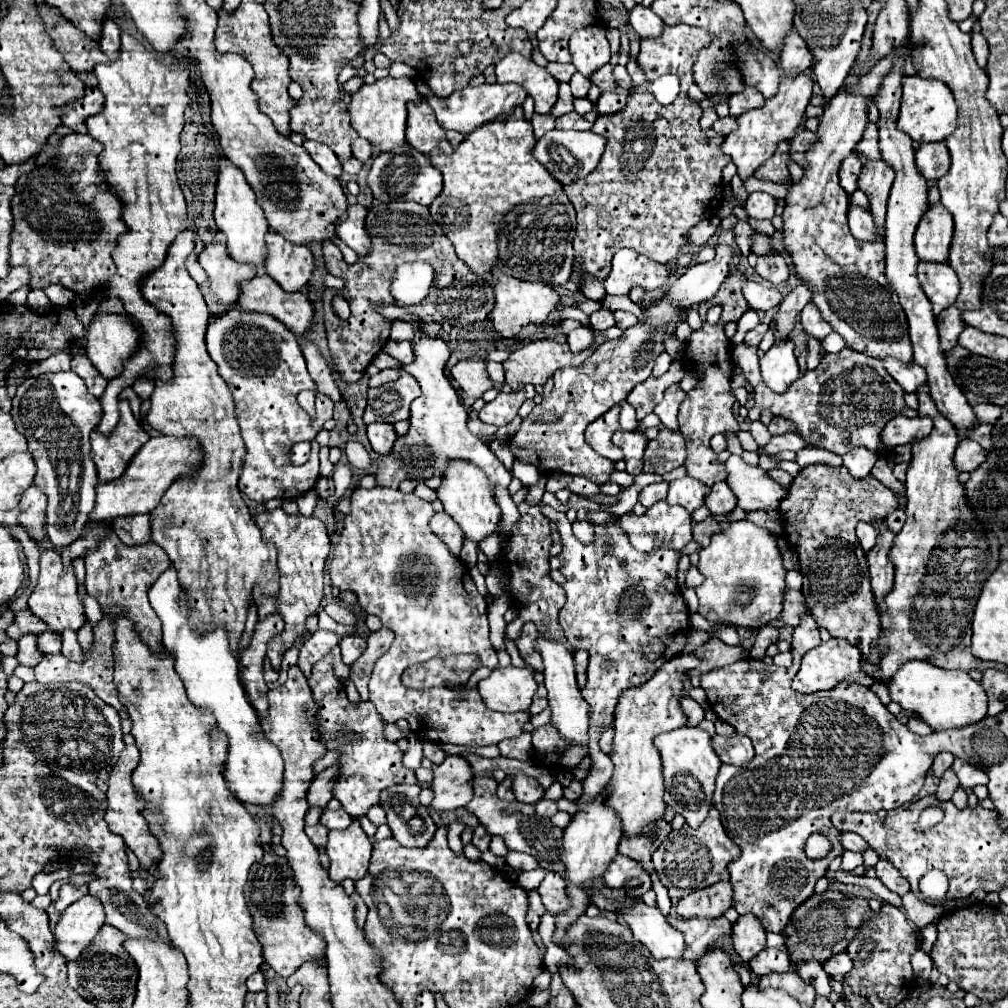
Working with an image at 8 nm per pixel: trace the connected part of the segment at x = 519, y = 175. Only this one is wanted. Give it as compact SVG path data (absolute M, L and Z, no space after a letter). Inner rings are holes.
M516 109L512 117L502 121L496 119L468 133L452 155L432 151L428 157L430 163L442 173L444 189L430 205L430 215L452 241L456 255L474 273L484 275L488 269L496 267L502 273L522 281L564 285L570 279L574 261L572 239L576 231L576 213L560 183L556 183L556 179L552 179L552 175L548 175L532 157L534 143L536 139L532 135L532 125L522 117L522 109Z

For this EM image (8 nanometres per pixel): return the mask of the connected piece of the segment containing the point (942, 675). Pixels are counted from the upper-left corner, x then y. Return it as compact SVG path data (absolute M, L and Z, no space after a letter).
M912 661L900 667L888 687L892 701L900 703L902 709L916 713L924 723L930 725L932 731L958 729L986 717L986 693L982 685L964 671L946 671L934 667L932 663Z

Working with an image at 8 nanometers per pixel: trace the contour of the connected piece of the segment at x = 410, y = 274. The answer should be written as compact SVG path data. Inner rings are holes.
M426 261L402 263L392 277L392 297L396 305L414 305L428 297L434 281L434 269Z

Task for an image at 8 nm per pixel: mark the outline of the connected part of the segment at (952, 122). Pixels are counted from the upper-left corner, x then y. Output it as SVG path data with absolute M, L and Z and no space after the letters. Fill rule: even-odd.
M920 75L904 77L904 93L898 115L898 129L914 141L944 141L956 129L956 103L948 87L938 79L924 79Z

